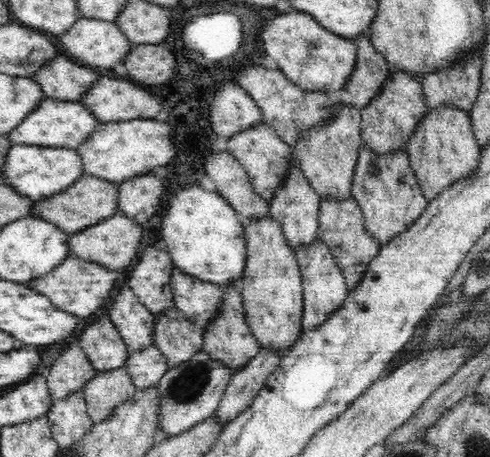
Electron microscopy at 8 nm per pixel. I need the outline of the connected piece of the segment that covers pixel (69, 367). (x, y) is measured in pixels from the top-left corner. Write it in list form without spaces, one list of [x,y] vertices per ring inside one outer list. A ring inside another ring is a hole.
[[[77,343],[68,344],[58,352],[51,364],[47,385],[52,398],[68,396],[68,393],[82,390],[97,371],[90,359]]]

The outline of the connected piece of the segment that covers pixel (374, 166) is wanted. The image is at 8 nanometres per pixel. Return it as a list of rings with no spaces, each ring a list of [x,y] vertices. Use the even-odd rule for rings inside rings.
[[[362,142],[357,152],[351,191],[362,210],[366,231],[380,246],[408,228],[428,206],[405,148],[380,154]]]

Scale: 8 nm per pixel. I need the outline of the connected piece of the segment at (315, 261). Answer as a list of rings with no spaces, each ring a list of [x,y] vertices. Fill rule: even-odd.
[[[320,236],[307,245],[296,247],[295,255],[303,278],[304,310],[302,326],[303,330],[306,330],[322,324],[328,318],[328,315],[331,315],[332,311],[343,304],[349,290],[335,256]]]

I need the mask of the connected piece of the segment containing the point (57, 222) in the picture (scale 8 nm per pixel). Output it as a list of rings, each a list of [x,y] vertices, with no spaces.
[[[82,175],[78,180],[65,188],[60,194],[44,200],[36,200],[31,206],[30,214],[37,219],[45,220],[60,230],[68,233],[83,231],[85,228],[118,214],[117,185],[110,180],[102,180],[92,175]]]

